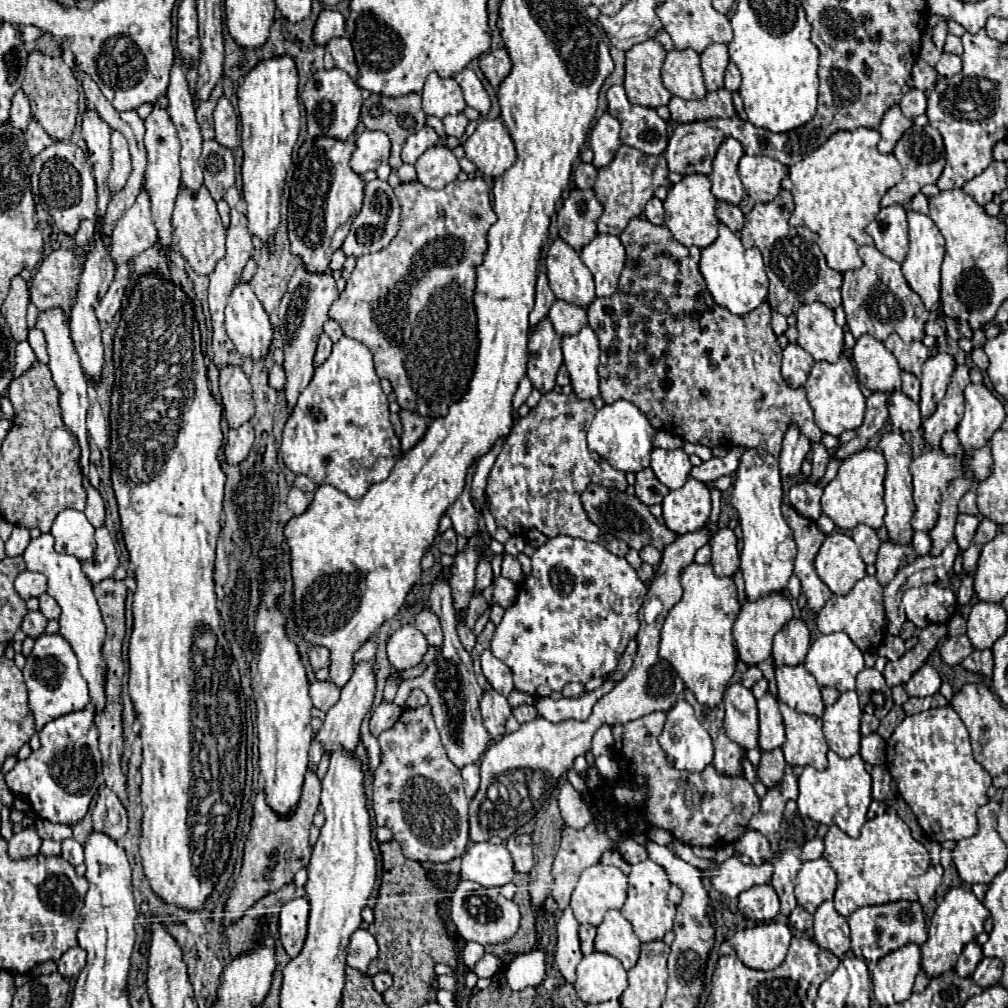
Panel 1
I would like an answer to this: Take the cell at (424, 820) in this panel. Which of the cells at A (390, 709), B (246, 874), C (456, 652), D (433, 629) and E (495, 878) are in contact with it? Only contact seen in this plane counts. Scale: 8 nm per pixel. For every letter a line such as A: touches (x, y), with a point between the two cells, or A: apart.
A: touches (391, 726)
B: apart
C: touches (440, 738)
D: apart
E: touches (466, 849)

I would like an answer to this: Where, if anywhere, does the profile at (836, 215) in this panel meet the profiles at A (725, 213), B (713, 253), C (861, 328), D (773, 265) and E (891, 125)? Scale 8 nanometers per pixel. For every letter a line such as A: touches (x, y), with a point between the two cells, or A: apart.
A: apart
B: apart
C: touches (858, 256)
D: touches (812, 232)
E: touches (878, 143)

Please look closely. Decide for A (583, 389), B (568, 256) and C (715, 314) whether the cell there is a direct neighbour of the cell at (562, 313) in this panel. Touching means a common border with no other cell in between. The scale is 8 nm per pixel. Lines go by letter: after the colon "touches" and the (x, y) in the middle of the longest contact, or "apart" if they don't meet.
A: touches (576, 333)
B: touches (571, 302)
C: touches (587, 315)

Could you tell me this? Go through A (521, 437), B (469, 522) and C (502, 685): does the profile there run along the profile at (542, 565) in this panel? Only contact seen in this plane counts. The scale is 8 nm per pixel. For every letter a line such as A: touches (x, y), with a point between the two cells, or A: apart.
A: touches (589, 541)
B: apart
C: touches (504, 664)

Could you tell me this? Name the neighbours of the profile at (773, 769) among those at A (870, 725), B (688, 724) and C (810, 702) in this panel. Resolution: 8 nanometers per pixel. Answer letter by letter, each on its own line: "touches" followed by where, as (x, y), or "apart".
A: apart
B: apart
C: apart

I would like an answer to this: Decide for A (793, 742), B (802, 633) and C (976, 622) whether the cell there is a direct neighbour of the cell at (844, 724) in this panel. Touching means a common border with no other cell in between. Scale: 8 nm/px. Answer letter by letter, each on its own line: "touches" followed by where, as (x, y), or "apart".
A: touches (823, 734)
B: apart
C: apart

